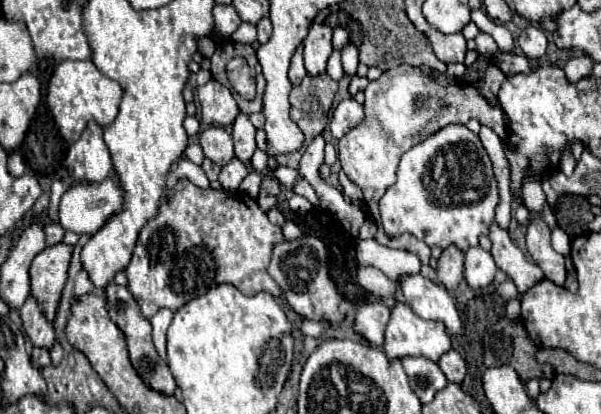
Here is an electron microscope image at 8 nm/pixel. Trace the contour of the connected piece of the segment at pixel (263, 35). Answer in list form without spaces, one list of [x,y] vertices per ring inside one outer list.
[[[268,17],[260,19],[260,23],[256,25],[256,29],[258,29],[258,43],[266,43],[266,41],[270,39],[270,35],[272,35],[272,25],[270,25],[270,19],[268,19]]]

